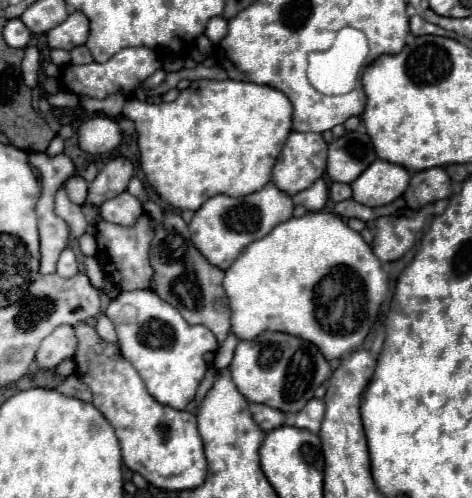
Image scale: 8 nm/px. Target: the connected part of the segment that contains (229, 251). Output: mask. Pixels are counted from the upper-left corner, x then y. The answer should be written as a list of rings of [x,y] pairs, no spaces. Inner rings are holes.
[[[268,183],[260,191],[246,197],[236,197],[236,199],[228,195],[210,197],[194,213],[188,227],[194,247],[208,259],[208,263],[226,271],[248,243],[262,239],[264,235],[268,235],[268,231],[272,231],[272,227],[276,227],[276,223],[282,223],[284,219],[292,217],[294,217],[292,197],[278,191],[274,183]]]

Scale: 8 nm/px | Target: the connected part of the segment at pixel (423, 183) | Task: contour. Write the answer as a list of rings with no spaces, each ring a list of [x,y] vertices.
[[[442,167],[414,173],[404,193],[406,206],[412,210],[422,209],[428,203],[448,197],[450,197],[450,177]]]

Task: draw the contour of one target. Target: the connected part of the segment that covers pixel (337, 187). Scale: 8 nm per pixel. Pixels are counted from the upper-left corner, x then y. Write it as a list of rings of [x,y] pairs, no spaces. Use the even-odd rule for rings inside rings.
[[[332,183],[332,187],[330,187],[330,199],[332,199],[334,203],[344,201],[344,199],[350,199],[350,197],[352,197],[350,185],[344,185],[344,183]]]

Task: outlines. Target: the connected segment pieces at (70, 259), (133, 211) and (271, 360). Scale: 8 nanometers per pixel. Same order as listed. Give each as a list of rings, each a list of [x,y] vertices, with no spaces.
[[[66,247],[58,259],[58,269],[56,273],[60,277],[72,277],[78,273],[78,263],[76,263],[76,257],[74,257],[74,251],[70,247]]]
[[[124,191],[118,197],[108,199],[100,205],[102,219],[116,223],[116,225],[122,225],[122,227],[134,225],[142,217],[142,213],[144,213],[144,209],[142,209],[140,199],[136,199],[128,191]]]
[[[266,331],[254,341],[238,341],[230,375],[250,403],[266,403],[282,413],[298,413],[314,397],[316,387],[328,379],[330,365],[316,345],[286,333]]]

